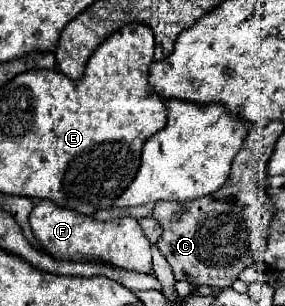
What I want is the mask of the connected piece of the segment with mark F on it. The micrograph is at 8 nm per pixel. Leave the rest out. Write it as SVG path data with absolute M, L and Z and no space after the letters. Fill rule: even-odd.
M39 200L33 208L31 228L43 248L55 258L63 260L107 260L115 266L123 266L125 270L151 274L151 248L147 236L143 236L143 228L131 216L115 220L115 222L99 222L93 216L85 216L75 210L67 210L57 206L51 200Z

